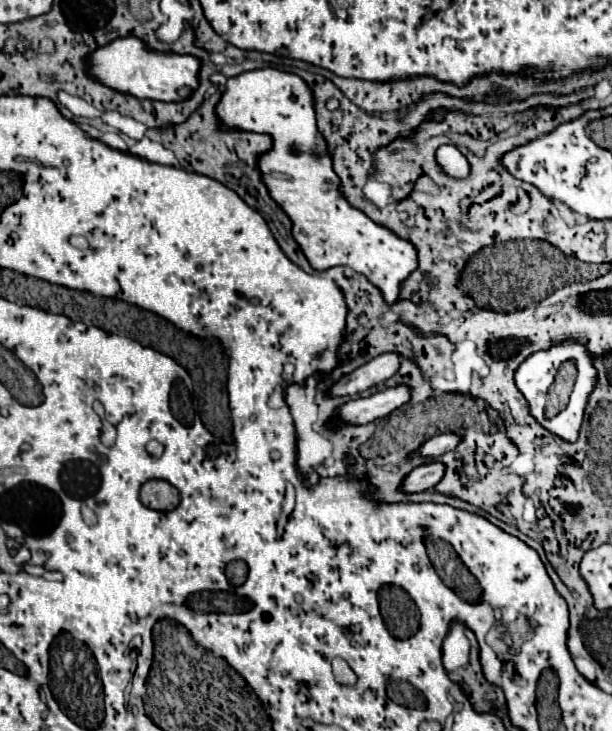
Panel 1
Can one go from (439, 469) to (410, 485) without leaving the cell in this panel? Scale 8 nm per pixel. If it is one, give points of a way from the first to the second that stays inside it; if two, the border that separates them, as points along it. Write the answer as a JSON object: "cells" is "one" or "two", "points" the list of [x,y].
{"cells":"one","points":[[432,478]]}

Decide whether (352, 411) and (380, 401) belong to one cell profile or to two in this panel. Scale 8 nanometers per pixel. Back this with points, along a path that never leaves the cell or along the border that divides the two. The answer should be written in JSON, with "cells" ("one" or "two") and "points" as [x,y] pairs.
{"cells":"one","points":[[366,404]]}

